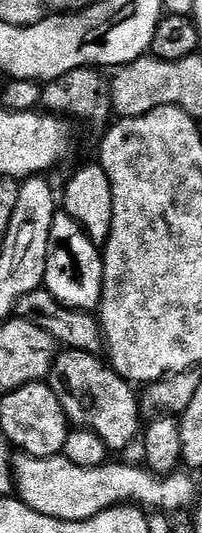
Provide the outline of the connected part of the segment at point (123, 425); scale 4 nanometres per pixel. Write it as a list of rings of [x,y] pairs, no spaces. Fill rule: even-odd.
[[[63,350],[54,361],[48,382],[56,393],[67,420],[75,428],[95,431],[111,452],[122,451],[134,438],[139,438],[144,427],[144,415],[140,410],[139,396],[136,393],[134,396],[135,388],[120,378],[113,366],[105,362],[102,364],[100,360],[98,355],[89,355],[87,351]],[[82,367],[94,371],[94,387],[82,388],[82,378],[86,375]]]

